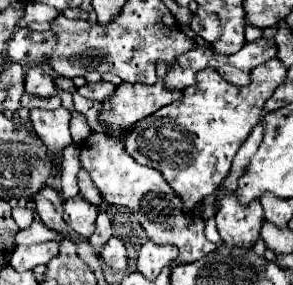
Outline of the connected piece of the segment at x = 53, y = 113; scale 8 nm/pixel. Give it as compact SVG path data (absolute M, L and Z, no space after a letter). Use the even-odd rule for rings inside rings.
M33 108L29 112L33 130L43 138L47 144L49 152L61 152L65 146L71 144L71 134L69 134L69 120L71 120L71 110L67 108L57 108L57 110L41 110Z

